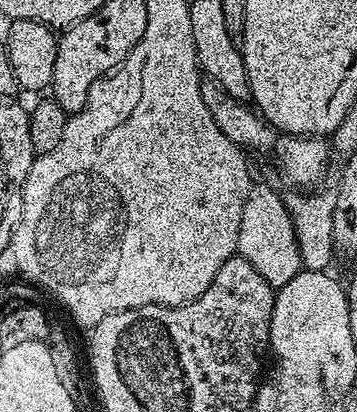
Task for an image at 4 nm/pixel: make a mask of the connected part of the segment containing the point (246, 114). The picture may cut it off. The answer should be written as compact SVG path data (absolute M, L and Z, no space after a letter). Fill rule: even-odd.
M211 78L201 79L202 102L206 102L206 110L210 110L210 118L218 122L218 130L230 138L240 148L256 152L272 152L276 148L276 160L280 163L280 172L292 184L300 190L308 190L311 184L322 179L323 172L327 170L328 154L330 155L330 144L324 138L301 138L298 136L289 136L287 134L279 137L280 141L276 144L278 133L255 107L247 103L235 100L218 82ZM248 107L248 108L247 108Z

